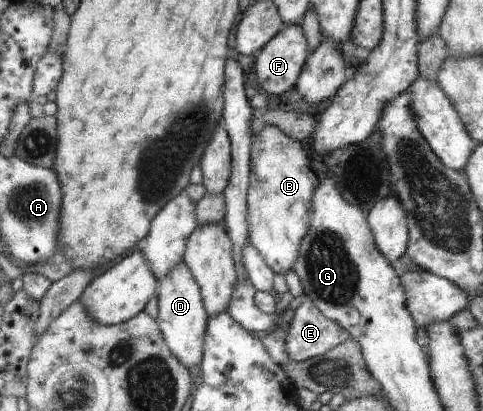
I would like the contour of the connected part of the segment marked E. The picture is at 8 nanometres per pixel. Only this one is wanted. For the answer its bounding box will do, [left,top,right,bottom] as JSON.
[285,299,350,362]

